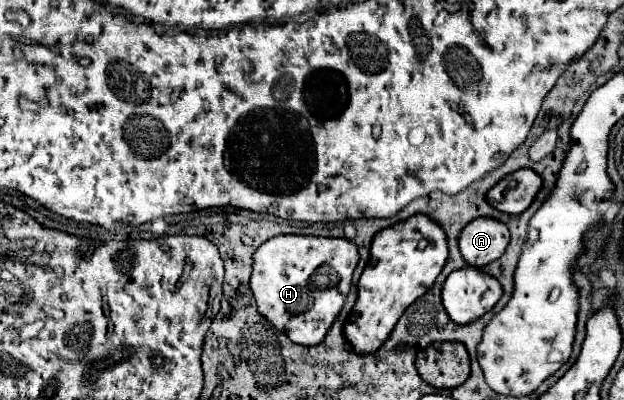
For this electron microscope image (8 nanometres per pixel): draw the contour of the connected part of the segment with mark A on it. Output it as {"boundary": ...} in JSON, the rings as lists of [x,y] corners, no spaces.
{"boundary":[[[490,217],[470,221],[458,235],[458,249],[470,267],[484,267],[502,257],[510,241],[508,227]]]}

